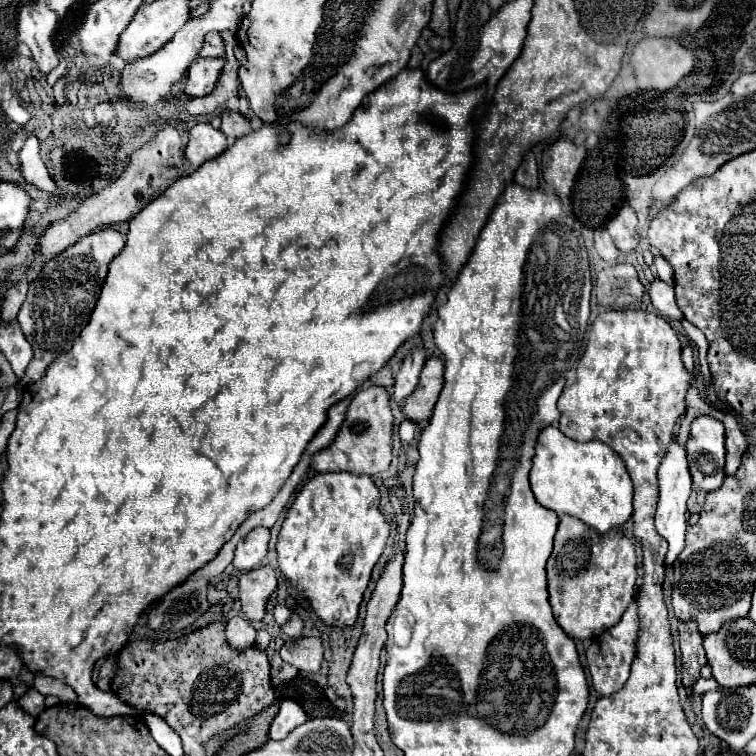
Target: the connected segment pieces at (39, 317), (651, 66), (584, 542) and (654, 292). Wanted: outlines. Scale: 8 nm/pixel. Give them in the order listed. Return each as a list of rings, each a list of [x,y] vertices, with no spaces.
[[[102,229],[80,239],[76,245],[64,249],[58,257],[48,261],[38,279],[30,283],[28,295],[18,311],[18,323],[34,349],[34,359],[22,377],[22,385],[38,381],[46,367],[74,345],[74,339],[86,327],[90,313],[98,301],[110,261],[122,251],[124,235],[114,229]]]
[[[644,37],[634,47],[634,53],[632,53],[632,67],[636,71],[636,79],[642,89],[670,91],[680,83],[680,79],[692,73],[694,65],[696,65],[696,55],[672,37]]]
[[[562,515],[554,537],[554,551],[546,565],[550,605],[558,625],[572,639],[592,639],[614,627],[636,593],[638,561],[634,543],[612,529],[604,535],[582,521]]]
[[[656,279],[650,285],[650,299],[652,299],[652,305],[662,315],[668,315],[670,319],[678,319],[678,321],[684,319],[682,311],[676,305],[676,291],[674,291],[674,285],[672,283],[664,283],[664,281]]]

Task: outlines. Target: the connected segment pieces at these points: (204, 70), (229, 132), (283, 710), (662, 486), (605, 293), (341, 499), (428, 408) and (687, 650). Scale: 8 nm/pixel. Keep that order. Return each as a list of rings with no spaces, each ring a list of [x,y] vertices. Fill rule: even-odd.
[[[198,57],[188,71],[188,81],[184,93],[192,97],[204,97],[214,91],[214,85],[218,83],[218,73],[222,73],[222,65],[226,65],[224,57],[216,59],[202,59]]]
[[[226,109],[220,117],[222,117],[222,127],[220,127],[220,129],[222,129],[222,133],[224,133],[226,137],[236,139],[236,137],[242,137],[242,135],[246,135],[246,133],[252,131],[250,119],[244,117],[242,113],[236,113],[236,111]]]
[[[284,699],[280,703],[280,711],[274,717],[268,735],[270,735],[270,739],[284,739],[292,729],[296,729],[298,725],[302,725],[306,719],[308,717],[306,717],[304,709],[296,701]]]
[[[676,437],[670,441],[668,451],[660,463],[658,469],[658,507],[656,507],[656,515],[654,515],[654,523],[656,523],[656,531],[668,541],[668,553],[666,553],[666,565],[672,565],[674,559],[680,555],[680,551],[684,549],[684,535],[688,529],[686,523],[686,501],[692,493],[692,477],[688,471],[688,459],[686,459],[686,449],[684,445],[680,445],[676,441]]]
[[[628,263],[608,267],[596,275],[596,297],[600,305],[624,309],[642,301],[644,285],[640,283],[636,269]]]
[[[318,473],[306,479],[286,511],[282,521],[276,553],[278,553],[278,569],[298,587],[304,597],[310,601],[318,619],[328,625],[346,629],[354,625],[358,617],[358,605],[362,603],[362,595],[368,587],[370,573],[378,563],[386,539],[388,539],[388,523],[378,509],[380,491],[368,475],[352,475],[352,473]]]
[[[430,357],[420,373],[420,383],[416,391],[402,405],[404,415],[416,423],[428,423],[442,387],[444,387],[444,361],[438,357]]]
[[[682,621],[678,627],[680,651],[682,651],[682,685],[690,691],[692,683],[700,677],[702,665],[706,665],[706,653],[702,645],[702,635],[694,621]]]

